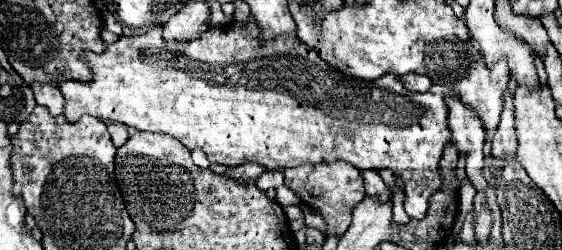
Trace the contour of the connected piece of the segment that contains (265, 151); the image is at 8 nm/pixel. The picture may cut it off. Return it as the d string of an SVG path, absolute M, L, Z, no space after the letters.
M252 16L248 18L248 22L234 22L234 24L228 24L224 28L208 28L198 38L188 40L188 42L166 42L162 38L162 28L164 26L156 26L156 28L152 28L146 34L140 34L140 36L122 36L122 38L118 38L118 42L110 44L104 54L86 54L86 58L88 58L92 70L94 70L94 80L88 82L88 84L62 82L62 86L60 86L60 90L62 90L64 98L66 98L66 108L64 108L66 120L76 122L84 114L90 114L90 116L96 116L96 118L100 118L104 122L122 122L122 124L132 126L136 130L168 134L168 136L180 140L190 150L202 148L206 152L206 156L210 158L210 162L226 164L226 166L240 166L244 162L256 162L256 164L264 166L266 170L282 170L282 168L300 166L304 162L320 164L320 162L344 160L344 162L356 166L358 170L384 170L384 168L388 168L388 170L392 170L394 174L398 174L404 180L404 194L406 194L404 208L406 208L408 216L418 218L418 220L422 220L426 216L428 198L442 184L438 162L440 162L440 156L442 156L442 150L444 150L446 142L450 142L450 138L452 138L452 132L448 128L448 108L446 108L446 102L444 102L446 94L456 96L456 92L452 88L432 86L424 94L412 94L392 74L384 74L382 78L370 80L370 82L356 80L352 76L346 76L346 74L334 70L314 50L310 50L308 46L302 46L302 42L292 34L280 34L280 36L274 36L272 40L268 40L268 42L260 42L262 40L262 30L260 30L260 26L256 24L256 20Z

